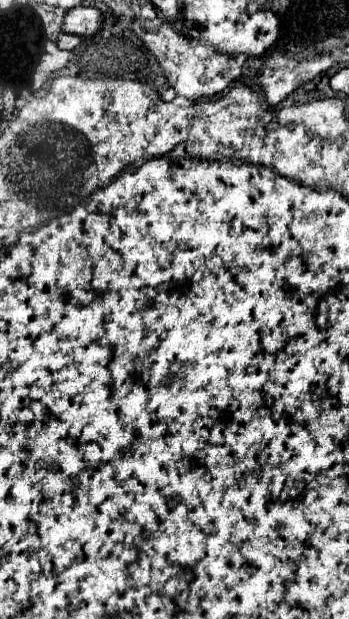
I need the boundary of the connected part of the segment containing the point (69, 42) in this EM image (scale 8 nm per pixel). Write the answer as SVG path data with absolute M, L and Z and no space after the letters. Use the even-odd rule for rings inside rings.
M60 34L56 40L58 48L62 48L62 50L74 50L80 42L82 42L82 38L74 36L74 34Z

